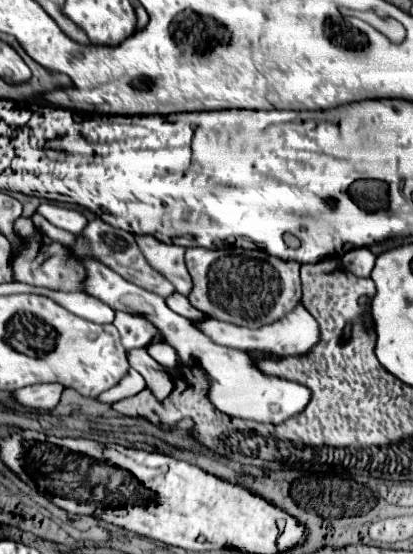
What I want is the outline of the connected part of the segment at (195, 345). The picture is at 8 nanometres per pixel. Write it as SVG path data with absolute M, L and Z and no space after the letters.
M85 259L85 267L87 267L85 291L89 295L97 297L105 305L109 305L113 311L127 311L131 315L143 315L147 321L151 321L151 323L155 323L155 327L159 327L161 339L175 349L181 369L197 365L205 371L205 375L209 379L207 399L211 401L211 405L217 411L221 411L229 417L279 425L279 423L299 415L307 407L311 393L305 385L299 385L295 381L287 381L287 379L273 377L273 375L259 371L257 361L249 353L213 343L193 323L183 319L181 315L173 313L165 305L163 297L149 293L149 291L125 281L121 275L117 275L109 267L101 265L99 261L95 263L93 259Z

